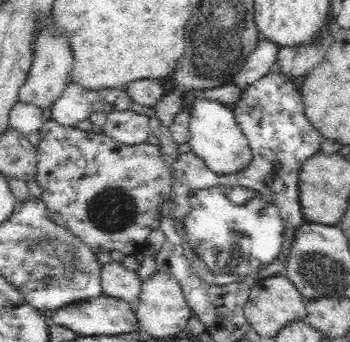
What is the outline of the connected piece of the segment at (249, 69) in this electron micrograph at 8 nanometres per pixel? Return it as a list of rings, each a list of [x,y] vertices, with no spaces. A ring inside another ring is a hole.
[[[259,35],[257,48],[247,56],[247,60],[239,72],[231,77],[228,84],[242,93],[253,82],[263,78],[274,69],[278,50],[277,44],[273,44],[270,40],[265,40],[262,35]]]

